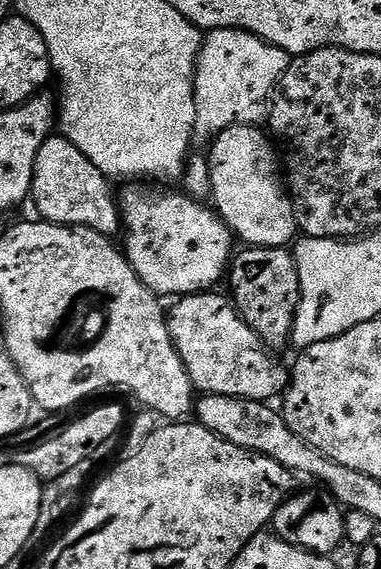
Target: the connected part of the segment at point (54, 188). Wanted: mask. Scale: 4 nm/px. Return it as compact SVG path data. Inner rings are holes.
M53 135L42 143L38 151L38 159L34 159L34 179L32 180L32 191L30 194L31 204L36 204L36 209L43 220L49 221L52 225L66 225L69 227L79 227L82 229L92 229L96 233L113 235L120 233L122 229L122 220L120 218L120 207L117 194L112 194L109 178L105 177L74 143L70 143L68 137Z

